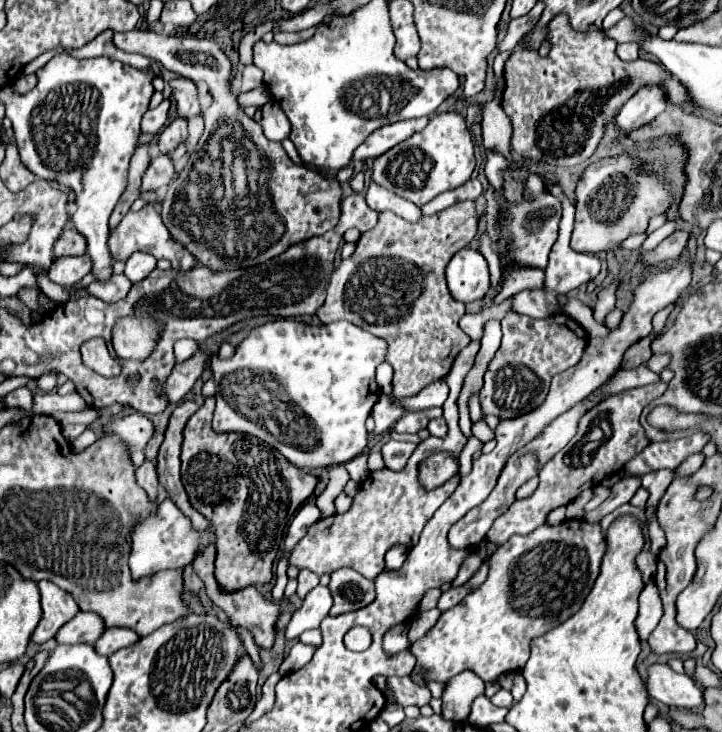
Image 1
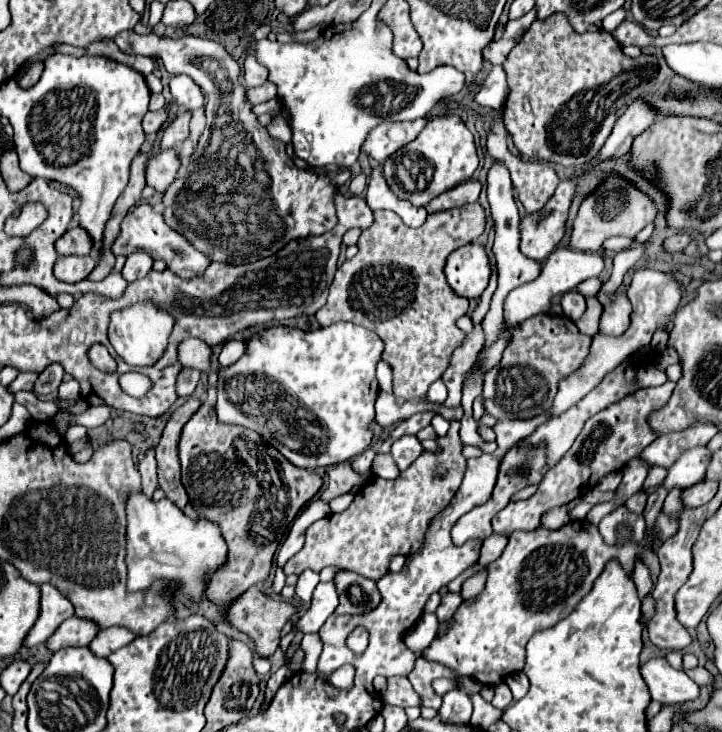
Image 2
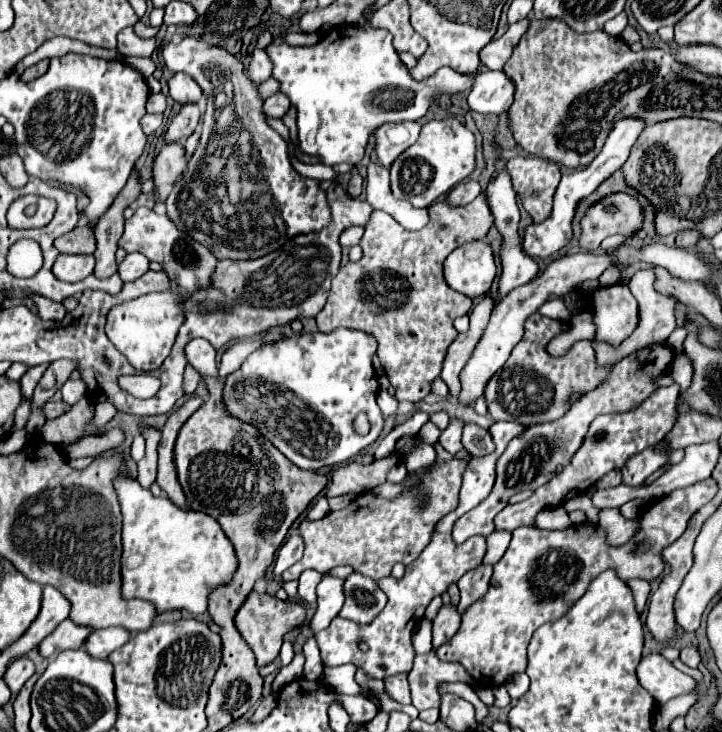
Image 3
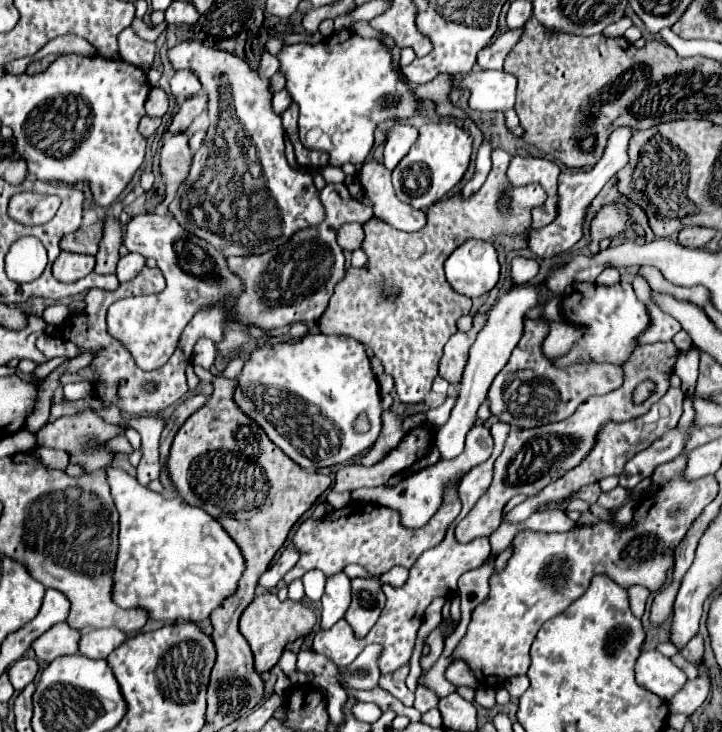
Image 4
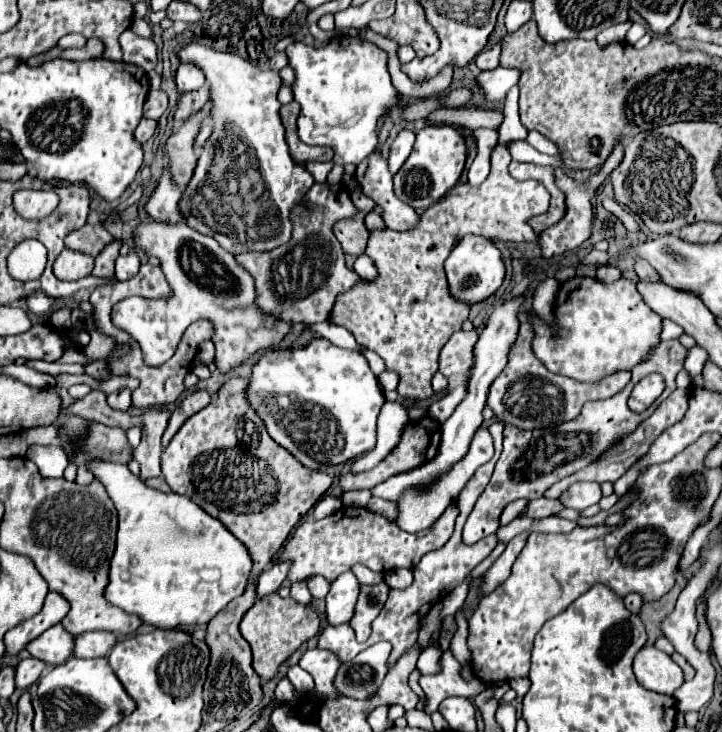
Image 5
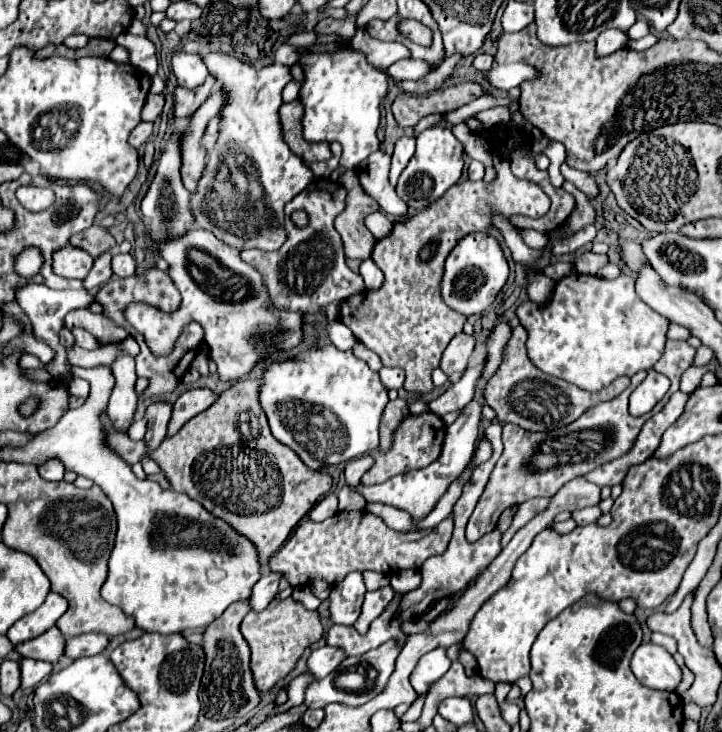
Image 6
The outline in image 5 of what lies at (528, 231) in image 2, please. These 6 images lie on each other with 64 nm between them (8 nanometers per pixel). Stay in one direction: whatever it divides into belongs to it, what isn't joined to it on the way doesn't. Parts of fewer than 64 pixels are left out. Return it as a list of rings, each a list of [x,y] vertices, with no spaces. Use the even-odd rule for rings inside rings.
[[[618,144],[618,146],[614,148],[614,152],[610,154],[610,158],[608,158],[608,160],[604,162],[604,166],[600,168],[600,172],[598,172],[598,174],[592,174],[592,176],[590,176],[588,180],[584,180],[584,182],[576,182],[572,176],[568,176],[568,174],[562,172],[560,168],[554,170],[556,186],[566,194],[566,216],[564,216],[558,224],[550,226],[548,230],[544,230],[544,232],[540,234],[540,242],[538,242],[538,244],[540,244],[542,252],[544,252],[544,258],[552,258],[552,256],[564,254],[566,250],[574,250],[574,248],[578,248],[582,242],[586,242],[586,240],[590,238],[590,234],[592,234],[592,206],[590,206],[590,198],[596,194],[598,186],[610,176],[610,172],[620,164],[622,154],[624,154],[624,146]]]

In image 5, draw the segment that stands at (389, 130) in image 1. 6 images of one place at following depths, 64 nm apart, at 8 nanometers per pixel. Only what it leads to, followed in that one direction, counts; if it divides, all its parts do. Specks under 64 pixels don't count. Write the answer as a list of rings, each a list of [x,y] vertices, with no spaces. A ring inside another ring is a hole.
[[[402,130],[396,140],[392,142],[392,148],[390,148],[390,156],[388,156],[388,162],[390,162],[390,172],[396,174],[400,170],[400,166],[404,164],[404,160],[408,160],[410,152],[412,152],[412,146],[414,146],[414,134],[410,130]]]

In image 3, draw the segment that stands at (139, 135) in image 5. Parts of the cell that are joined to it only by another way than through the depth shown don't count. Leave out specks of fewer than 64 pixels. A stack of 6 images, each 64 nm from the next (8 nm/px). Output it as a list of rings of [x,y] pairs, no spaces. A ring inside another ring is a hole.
[[[146,114],[144,118],[142,118],[142,130],[144,130],[144,134],[154,134],[160,126],[162,126],[162,114]]]

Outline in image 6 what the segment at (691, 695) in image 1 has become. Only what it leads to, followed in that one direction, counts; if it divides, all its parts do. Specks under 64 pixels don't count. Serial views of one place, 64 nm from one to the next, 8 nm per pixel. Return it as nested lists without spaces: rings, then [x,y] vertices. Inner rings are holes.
[[[652,642],[640,644],[632,656],[632,672],[640,684],[654,690],[674,692],[682,680],[682,672],[674,658]]]

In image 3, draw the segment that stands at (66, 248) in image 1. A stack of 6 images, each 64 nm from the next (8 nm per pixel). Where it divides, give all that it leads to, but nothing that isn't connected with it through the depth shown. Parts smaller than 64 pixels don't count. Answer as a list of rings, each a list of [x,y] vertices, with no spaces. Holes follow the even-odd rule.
[[[80,212],[80,218],[76,228],[64,236],[60,236],[54,246],[62,254],[94,254],[96,250],[96,238],[94,238],[94,226],[90,225],[89,218]]]

